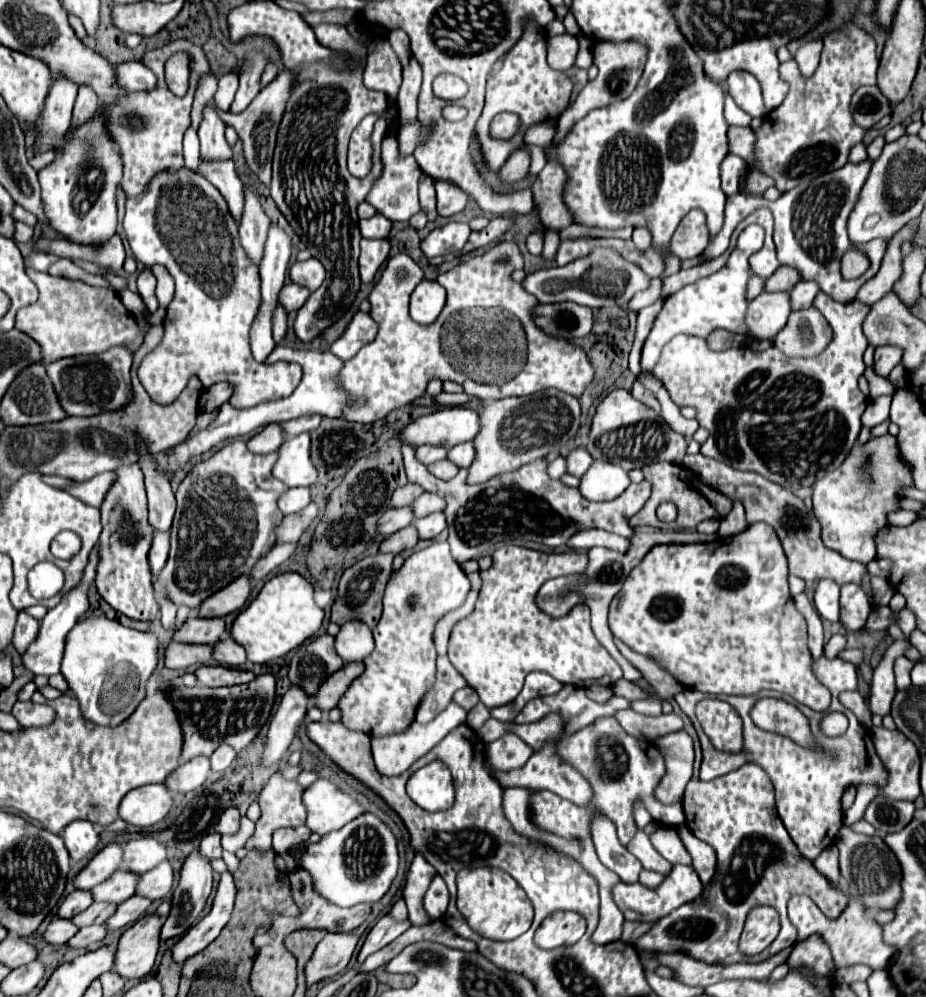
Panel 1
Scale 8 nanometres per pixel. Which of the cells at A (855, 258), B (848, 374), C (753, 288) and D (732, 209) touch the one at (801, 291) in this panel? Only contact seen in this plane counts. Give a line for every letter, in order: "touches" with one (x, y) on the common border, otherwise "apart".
A: apart
B: touches (815, 297)
C: apart
D: touches (814, 282)

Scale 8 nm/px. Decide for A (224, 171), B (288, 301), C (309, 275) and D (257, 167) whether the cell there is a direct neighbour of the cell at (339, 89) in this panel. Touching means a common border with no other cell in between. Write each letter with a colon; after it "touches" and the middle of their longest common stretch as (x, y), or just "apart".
A: apart
B: touches (304, 301)
C: touches (324, 270)
D: touches (278, 127)

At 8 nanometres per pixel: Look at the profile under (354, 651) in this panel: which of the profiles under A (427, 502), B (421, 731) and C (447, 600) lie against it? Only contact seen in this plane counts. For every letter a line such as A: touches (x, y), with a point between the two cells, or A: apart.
A: apart
B: apart
C: touches (374, 645)

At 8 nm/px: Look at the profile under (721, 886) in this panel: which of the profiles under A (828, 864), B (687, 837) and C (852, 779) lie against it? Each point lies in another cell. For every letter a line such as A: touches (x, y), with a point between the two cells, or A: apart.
A: touches (824, 875)
B: touches (709, 845)
C: touches (774, 802)

